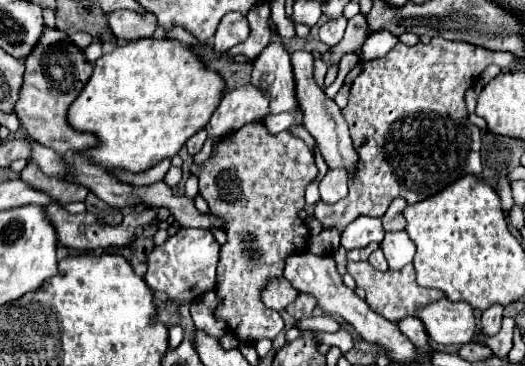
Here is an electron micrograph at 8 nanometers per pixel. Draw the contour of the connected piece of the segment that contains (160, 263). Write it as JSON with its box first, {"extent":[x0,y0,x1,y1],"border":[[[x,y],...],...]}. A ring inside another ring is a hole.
{"extent":[145,228,219,302],"border":[[[181,228],[147,256],[145,282],[153,292],[167,294],[169,300],[191,302],[215,288],[215,268],[219,260],[219,242],[209,230]]]}

